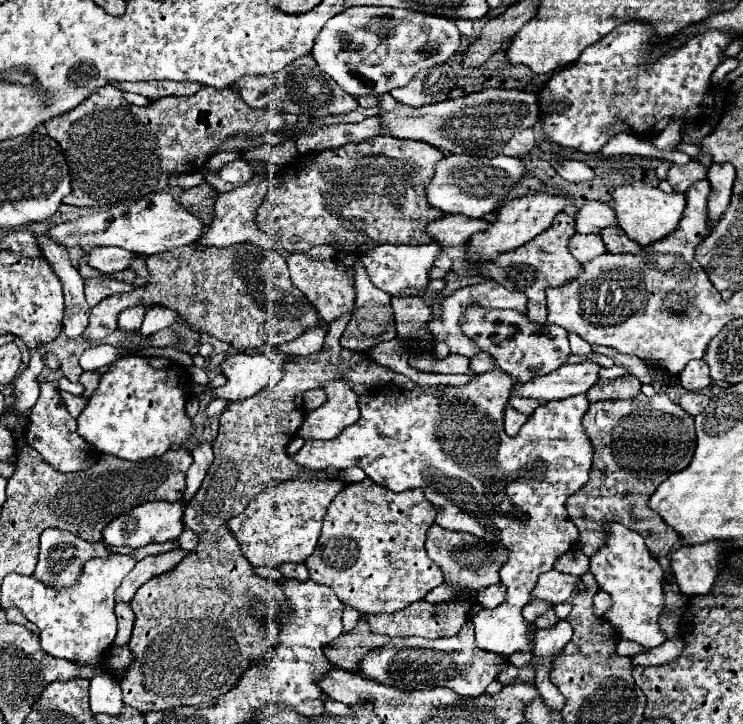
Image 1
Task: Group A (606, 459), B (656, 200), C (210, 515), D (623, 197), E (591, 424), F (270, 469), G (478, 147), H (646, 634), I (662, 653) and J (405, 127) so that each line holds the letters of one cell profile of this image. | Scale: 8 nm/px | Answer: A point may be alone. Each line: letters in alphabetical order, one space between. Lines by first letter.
A E
B D
C F
G J
H
I

